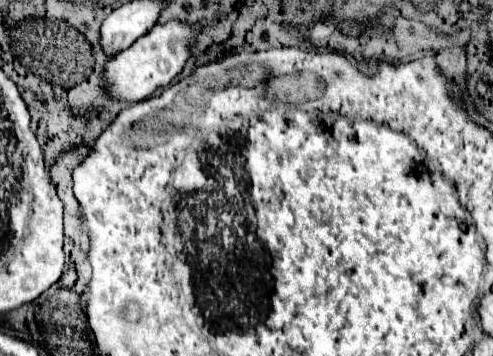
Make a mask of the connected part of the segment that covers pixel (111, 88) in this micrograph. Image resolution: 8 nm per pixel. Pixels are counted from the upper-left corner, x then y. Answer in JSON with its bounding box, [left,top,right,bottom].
[102,19,206,101]

